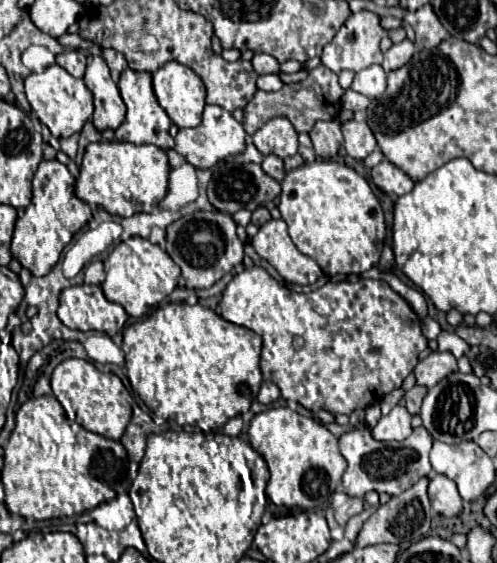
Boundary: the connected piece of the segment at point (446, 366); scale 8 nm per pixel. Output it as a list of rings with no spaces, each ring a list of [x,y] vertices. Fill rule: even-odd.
[[[434,351],[430,353],[426,359],[418,361],[418,365],[414,367],[414,377],[416,377],[416,385],[422,387],[434,387],[438,381],[442,381],[442,377],[446,377],[448,373],[456,371],[456,359],[452,353],[440,353]]]

